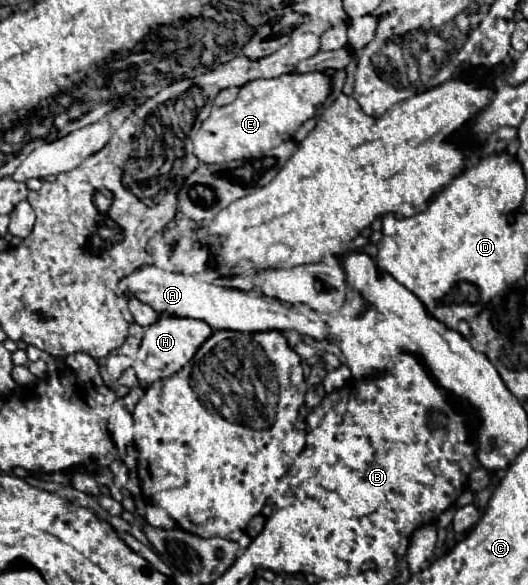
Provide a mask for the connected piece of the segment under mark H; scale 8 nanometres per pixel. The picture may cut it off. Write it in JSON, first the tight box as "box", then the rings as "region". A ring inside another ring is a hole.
{"box":[132,318,212,388],"region":[[[158,318],[154,324],[144,326],[144,336],[140,342],[138,352],[134,354],[134,364],[132,370],[136,372],[136,378],[140,382],[140,388],[150,386],[154,380],[160,378],[170,378],[176,372],[180,372],[190,358],[196,354],[196,350],[212,336],[212,330],[196,320],[186,320],[186,318]]]}

